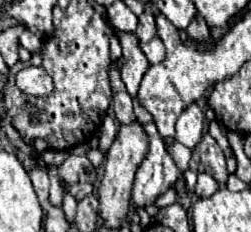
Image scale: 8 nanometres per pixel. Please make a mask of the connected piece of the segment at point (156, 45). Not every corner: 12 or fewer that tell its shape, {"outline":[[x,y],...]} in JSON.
{"outline":[[159,37],[143,45],[147,59],[152,65],[166,56],[165,45]]}

